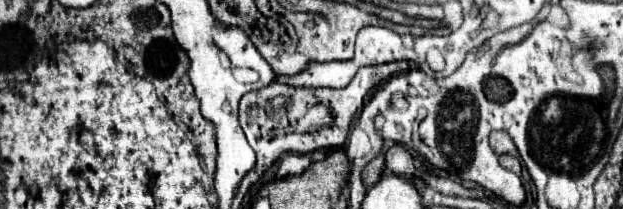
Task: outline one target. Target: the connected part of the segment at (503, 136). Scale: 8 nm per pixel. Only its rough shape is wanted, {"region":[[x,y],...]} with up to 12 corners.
{"region":[[503,130],[491,132],[489,144],[495,154],[515,154],[511,136]]}

